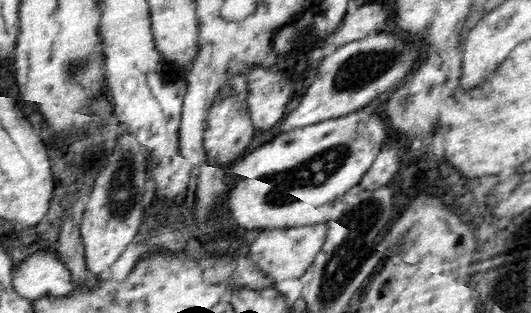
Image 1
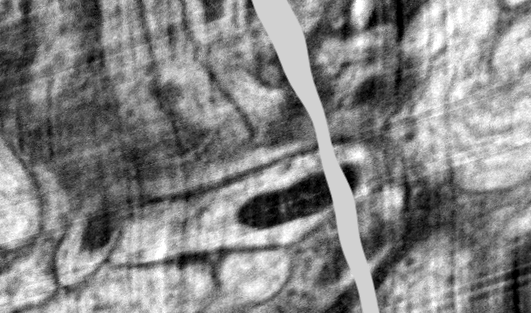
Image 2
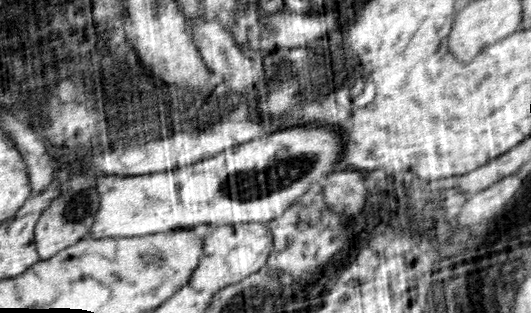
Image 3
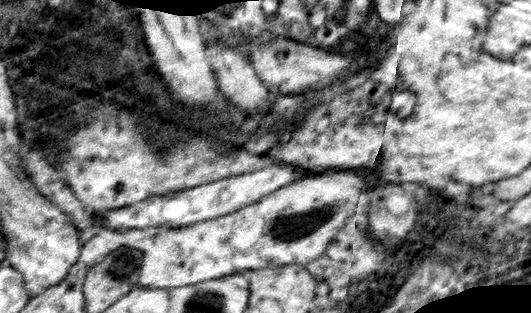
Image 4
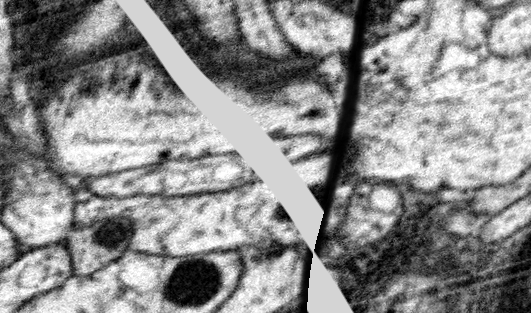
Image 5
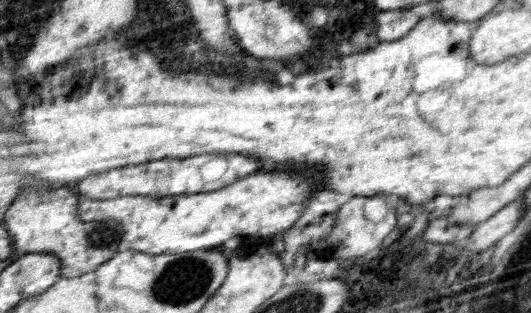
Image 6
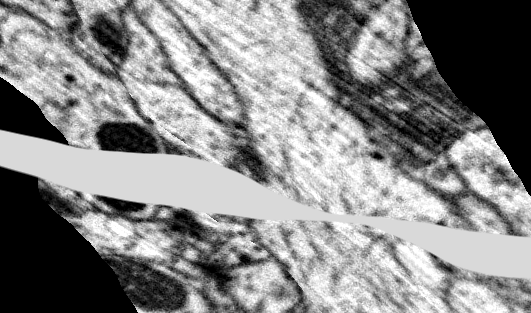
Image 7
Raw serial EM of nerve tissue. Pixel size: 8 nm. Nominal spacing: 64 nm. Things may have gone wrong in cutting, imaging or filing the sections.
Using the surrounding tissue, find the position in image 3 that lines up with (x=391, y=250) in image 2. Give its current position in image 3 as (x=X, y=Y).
(x=354, y=233)

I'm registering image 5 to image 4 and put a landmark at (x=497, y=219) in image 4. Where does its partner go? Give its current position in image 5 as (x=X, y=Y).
(x=481, y=226)

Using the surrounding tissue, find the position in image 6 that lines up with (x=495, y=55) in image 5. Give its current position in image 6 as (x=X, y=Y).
(x=477, y=66)

